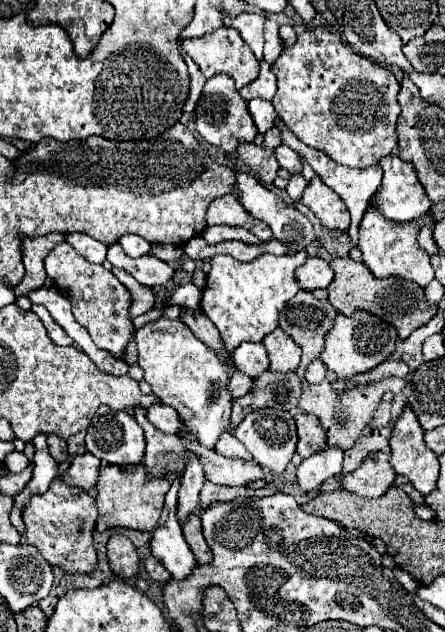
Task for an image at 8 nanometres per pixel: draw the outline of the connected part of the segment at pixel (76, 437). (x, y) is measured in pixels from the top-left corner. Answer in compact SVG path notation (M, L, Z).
M81 430L81 432L73 434L73 436L69 436L67 442L69 442L69 450L67 450L69 456L85 454L85 452L87 452L87 450L85 450L85 430Z

